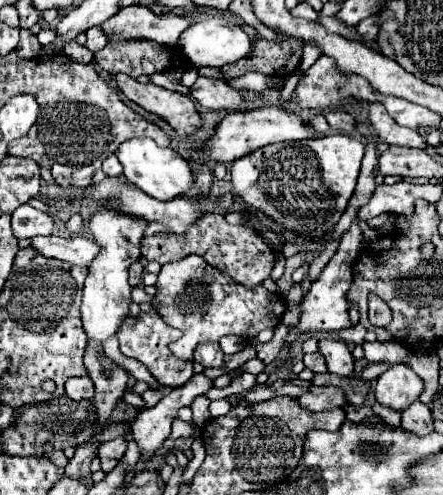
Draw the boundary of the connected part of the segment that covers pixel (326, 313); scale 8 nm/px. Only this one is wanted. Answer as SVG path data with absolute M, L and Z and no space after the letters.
M355 217L355 221L351 223L349 231L345 231L345 235L341 237L339 249L335 251L331 261L325 265L325 269L319 275L319 279L311 283L311 289L309 289L309 293L307 293L307 297L303 299L303 305L301 305L303 307L301 321L297 325L301 335L315 333L315 331L321 331L321 329L345 329L345 327L351 325L349 323L349 315L347 315L347 311L349 311L347 291L349 291L351 281L353 281L351 265L357 259L357 253L361 251L361 245L363 245L363 235L361 235L359 223L361 223L361 219Z

